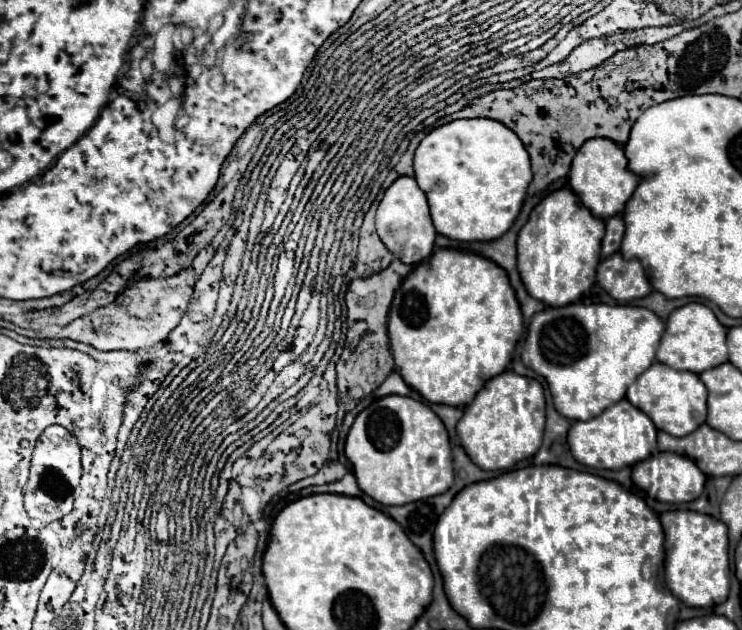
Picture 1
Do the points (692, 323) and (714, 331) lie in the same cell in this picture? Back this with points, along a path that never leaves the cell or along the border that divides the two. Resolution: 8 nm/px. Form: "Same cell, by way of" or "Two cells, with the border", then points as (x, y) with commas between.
Same cell, by way of (704, 323)

